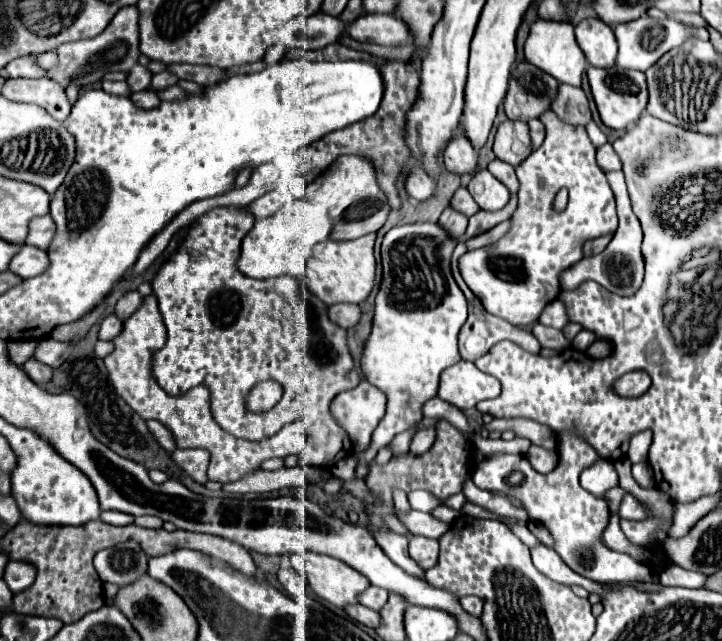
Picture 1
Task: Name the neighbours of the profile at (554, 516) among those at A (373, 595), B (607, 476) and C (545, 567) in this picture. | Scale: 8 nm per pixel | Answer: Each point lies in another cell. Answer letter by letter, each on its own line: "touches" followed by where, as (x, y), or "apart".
A: apart
B: touches (586, 489)
C: touches (576, 571)

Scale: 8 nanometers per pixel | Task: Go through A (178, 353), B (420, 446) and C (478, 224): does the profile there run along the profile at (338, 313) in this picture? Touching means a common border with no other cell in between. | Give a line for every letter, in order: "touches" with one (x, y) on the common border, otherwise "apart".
A: touches (338, 325)
B: apart
C: apart

